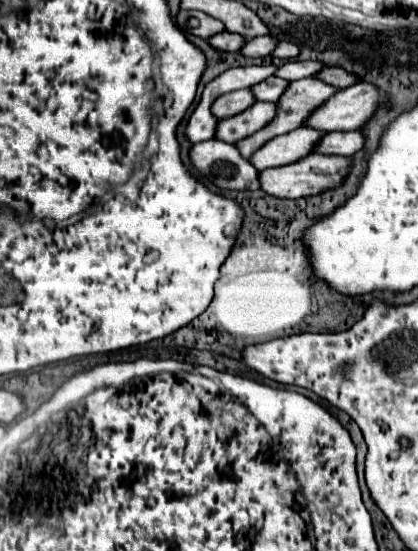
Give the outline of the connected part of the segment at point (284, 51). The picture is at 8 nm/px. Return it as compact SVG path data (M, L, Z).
M280 41L270 55L272 55L272 57L278 57L278 59L292 59L292 57L296 57L296 53L298 53L298 47L296 47L294 43Z

